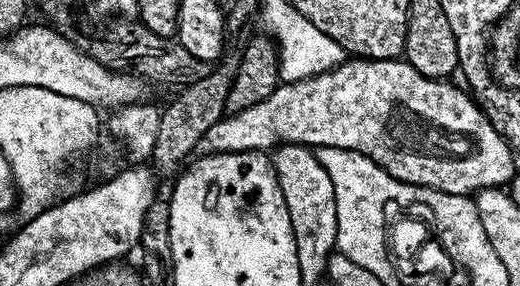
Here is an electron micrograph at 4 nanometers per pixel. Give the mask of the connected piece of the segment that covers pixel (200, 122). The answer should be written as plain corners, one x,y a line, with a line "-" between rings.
225,54
209,70
206,77
187,84
179,92
181,95
168,108
165,106
161,110
160,124
158,125
158,141
154,141
151,157
151,162
153,164
156,163
157,168
155,167
155,170
161,176
163,176
162,174
173,174
172,176
175,176
181,170
182,164
180,162
188,154
193,154
196,151
198,141
202,141
202,137
206,137
206,129
210,129
210,125
214,125
219,119
225,118
226,97
230,97
230,85
234,85
236,68
239,65
239,54

